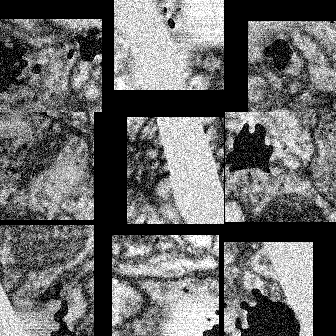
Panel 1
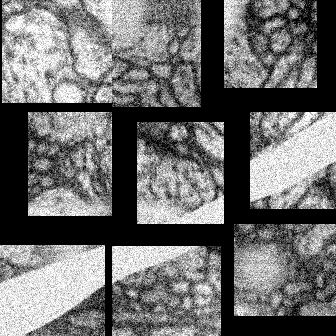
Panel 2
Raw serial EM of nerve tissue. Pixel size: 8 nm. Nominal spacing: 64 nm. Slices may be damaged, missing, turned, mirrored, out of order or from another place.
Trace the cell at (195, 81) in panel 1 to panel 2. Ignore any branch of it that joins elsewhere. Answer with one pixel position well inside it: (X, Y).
(135, 75)

